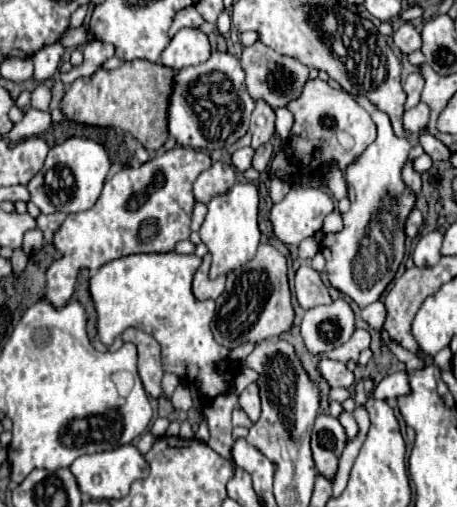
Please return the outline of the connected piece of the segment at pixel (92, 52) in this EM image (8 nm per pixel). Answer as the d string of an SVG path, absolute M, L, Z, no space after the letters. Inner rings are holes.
M89 41L83 47L83 63L67 73L61 73L60 78L64 85L71 85L75 79L79 77L91 77L97 69L101 69L101 65L115 55L115 47L109 43L101 43L101 41Z

